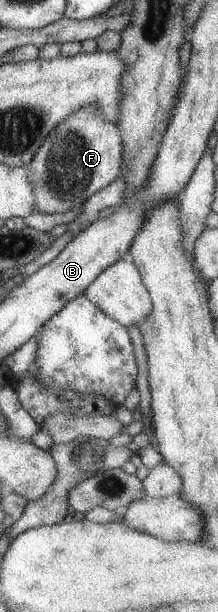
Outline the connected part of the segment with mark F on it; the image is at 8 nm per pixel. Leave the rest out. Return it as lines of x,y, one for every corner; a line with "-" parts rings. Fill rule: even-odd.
89,105
87,109
81,107
73,111
65,121
55,125
55,129
49,133
45,143
39,147
29,166
29,181
33,189
33,199
35,199
35,212
45,215
56,215
80,210
95,193
102,191
120,177
123,165
123,141
120,130
109,123
103,121
101,113

